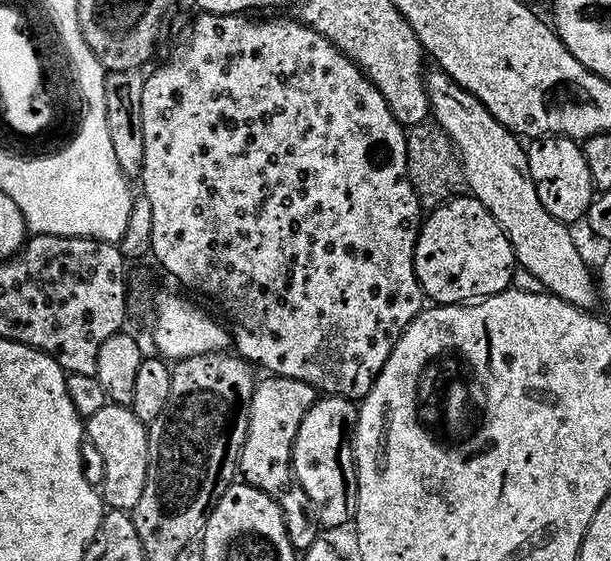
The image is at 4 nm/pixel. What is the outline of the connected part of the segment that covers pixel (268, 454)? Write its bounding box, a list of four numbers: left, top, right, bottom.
[241,377,317,492]

